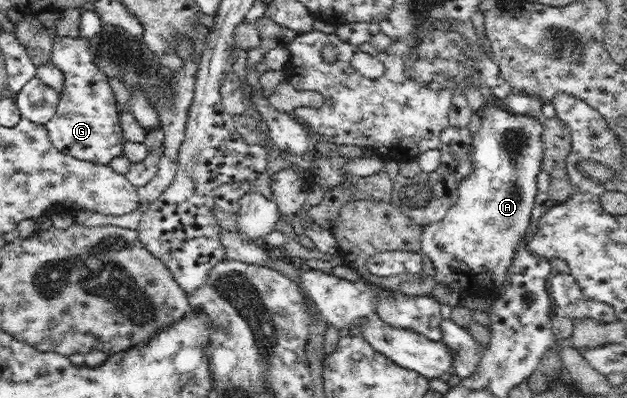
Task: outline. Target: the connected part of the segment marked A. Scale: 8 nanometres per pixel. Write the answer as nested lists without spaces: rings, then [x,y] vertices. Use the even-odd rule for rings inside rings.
[[[480,87],[479,89],[484,93],[485,101],[490,97],[492,98],[493,102],[492,106],[488,106],[485,112],[481,111],[480,115],[483,122],[480,125],[480,129],[474,135],[471,144],[473,173],[471,173],[469,177],[465,178],[464,181],[459,183],[457,201],[446,213],[446,216],[443,217],[443,219],[439,222],[431,222],[429,225],[422,226],[423,231],[421,231],[420,249],[425,255],[427,255],[427,257],[429,257],[429,259],[431,259],[434,268],[436,269],[435,280],[439,284],[444,285],[453,291],[460,291],[464,294],[464,296],[473,294],[482,296],[484,298],[489,298],[500,295],[500,291],[508,284],[508,267],[513,263],[517,244],[520,243],[522,235],[528,230],[530,224],[532,209],[534,208],[536,197],[538,196],[538,175],[543,169],[543,126],[541,125],[540,119],[527,115],[513,114],[507,110],[503,111],[503,109],[499,109],[497,105],[494,104],[495,102],[491,90],[489,90],[487,87]]]

